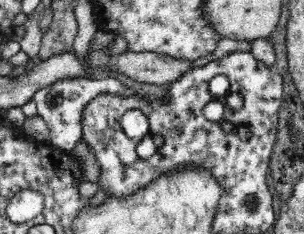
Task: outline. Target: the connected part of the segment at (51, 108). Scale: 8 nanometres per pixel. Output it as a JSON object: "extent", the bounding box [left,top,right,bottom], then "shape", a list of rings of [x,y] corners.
{"extent":[33,77,137,155],"shape":[[[76,77],[55,82],[51,86],[38,90],[33,101],[37,104],[37,114],[44,119],[49,128],[52,147],[66,152],[68,155],[71,154],[71,151],[82,136],[82,123],[80,123],[82,110],[86,108],[86,104],[90,100],[103,93],[118,94],[124,97],[137,96],[132,88],[122,84],[119,79],[113,78],[90,79]]]}

